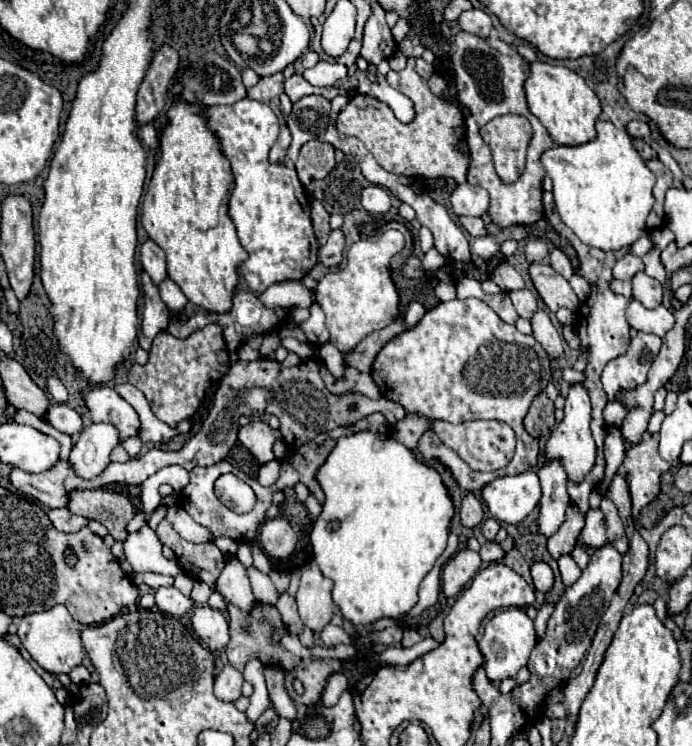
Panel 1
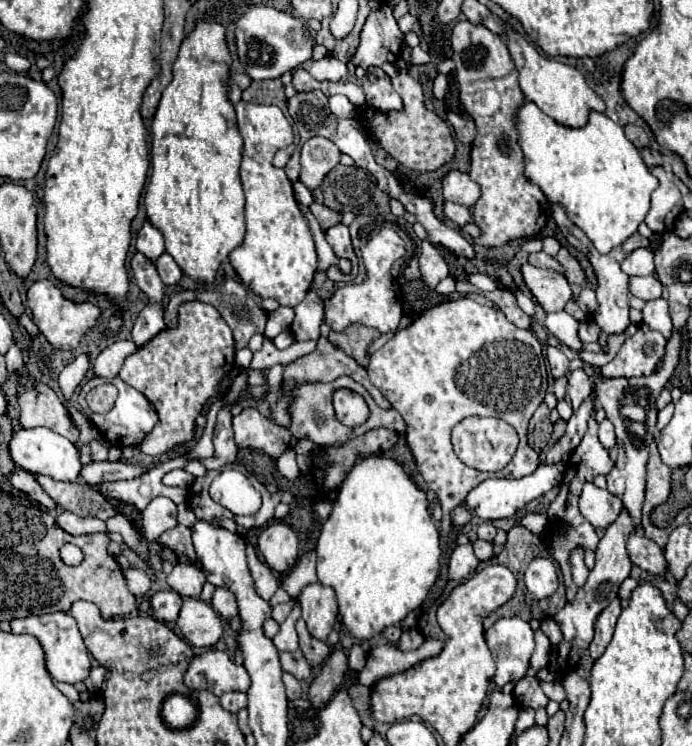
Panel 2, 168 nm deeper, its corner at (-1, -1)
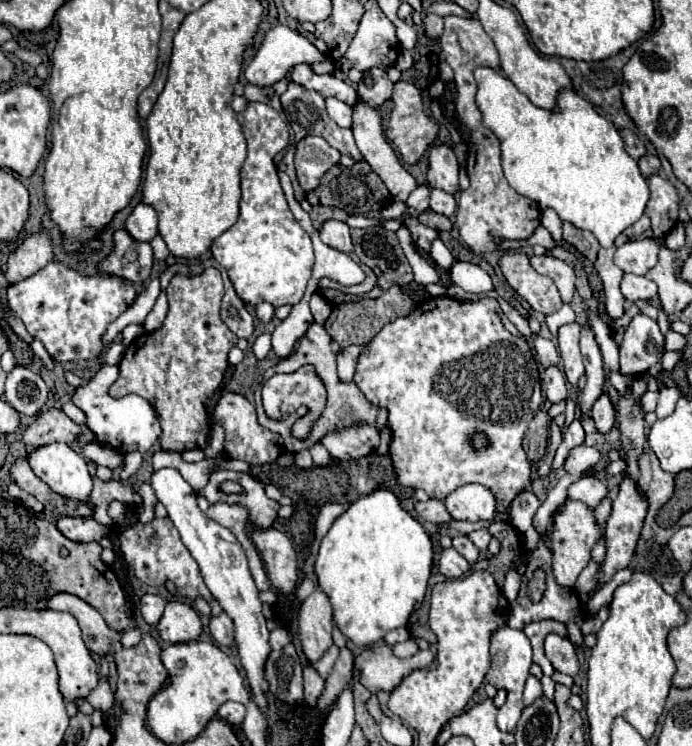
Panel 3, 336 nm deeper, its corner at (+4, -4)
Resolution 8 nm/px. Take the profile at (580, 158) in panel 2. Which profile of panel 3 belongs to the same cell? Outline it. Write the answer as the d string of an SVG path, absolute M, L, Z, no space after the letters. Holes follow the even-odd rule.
M478 66L474 70L474 78L478 82L476 104L482 112L484 126L500 140L502 168L510 186L518 194L534 200L540 208L554 208L564 222L570 222L580 230L590 230L604 248L610 248L616 236L644 214L650 198L648 182L642 178L636 160L624 150L624 142L614 124L600 116L594 106L574 90L560 90L554 110L546 110L534 106L506 76L494 68Z

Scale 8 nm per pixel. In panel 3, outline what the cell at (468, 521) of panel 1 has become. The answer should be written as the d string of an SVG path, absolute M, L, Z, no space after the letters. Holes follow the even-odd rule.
M430 498L426 502L416 502L414 510L422 520L428 520L428 522L434 522L434 524L442 524L442 522L452 520L446 506L442 504L442 500L432 500Z

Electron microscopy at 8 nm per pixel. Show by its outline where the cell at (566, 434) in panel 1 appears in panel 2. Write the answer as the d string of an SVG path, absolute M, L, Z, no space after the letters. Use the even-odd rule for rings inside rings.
M577 369L571 373L569 377L569 385L567 385L567 397L571 399L573 411L577 411L583 403L583 399L587 399L587 395L591 395L591 379L583 369Z

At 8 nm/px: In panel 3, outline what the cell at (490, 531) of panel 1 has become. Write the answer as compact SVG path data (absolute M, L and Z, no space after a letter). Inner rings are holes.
M476 530L476 532L470 532L468 538L472 540L474 546L478 546L480 550L486 550L486 546L488 546L488 542L490 542L492 536L488 534L488 530Z

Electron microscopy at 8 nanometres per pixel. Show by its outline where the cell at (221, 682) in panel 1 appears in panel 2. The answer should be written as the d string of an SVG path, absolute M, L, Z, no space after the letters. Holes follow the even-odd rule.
M227 691L219 697L219 701L221 701L221 707L231 713L237 713L239 709L247 707L247 695L241 691Z

